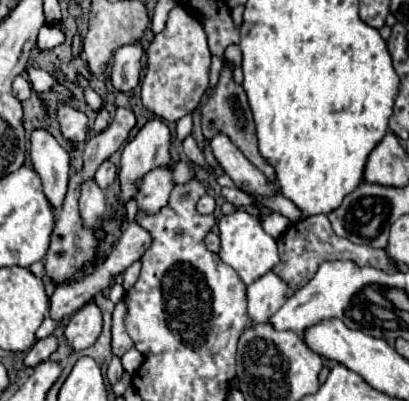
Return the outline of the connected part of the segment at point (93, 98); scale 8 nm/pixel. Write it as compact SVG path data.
M77 75L77 85L81 87L81 91L83 91L83 97L85 97L87 105L89 105L93 111L99 111L99 109L103 107L103 99L99 97L99 93L95 93L95 91L91 89L89 81L87 81L83 75Z

